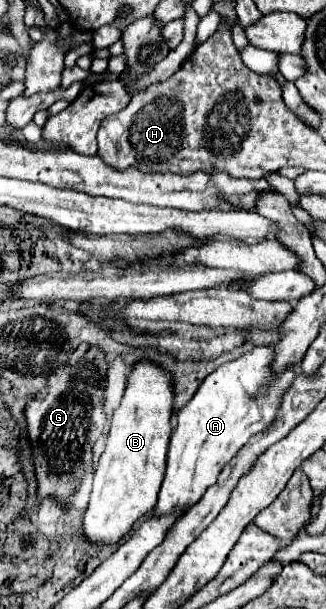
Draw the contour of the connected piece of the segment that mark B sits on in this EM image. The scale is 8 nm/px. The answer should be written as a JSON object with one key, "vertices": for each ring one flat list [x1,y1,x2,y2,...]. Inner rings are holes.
{"vertices":[[147,361,133,367,127,379,127,389,121,399,119,409,113,415,111,433,107,439,107,447,97,463,95,481,93,481,93,493,87,507,87,513,83,517,83,533,89,541,101,541,101,543,117,543,127,531,131,531,133,523,155,509,157,505,157,493,165,475,165,461,167,461,167,449,169,449,169,437,173,433,171,427,173,417,173,391,171,391,171,375]]}

